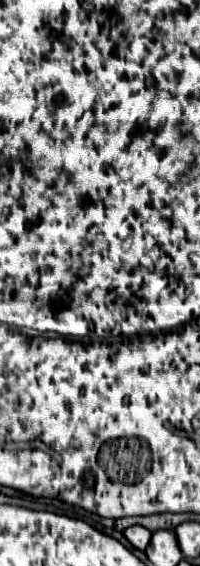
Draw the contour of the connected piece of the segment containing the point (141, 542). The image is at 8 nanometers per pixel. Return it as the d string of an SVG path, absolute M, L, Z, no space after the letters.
M131 526L131 528L127 528L123 534L125 534L125 538L127 538L137 550L145 550L147 544L149 544L149 540L151 540L151 532L145 530L143 526Z

